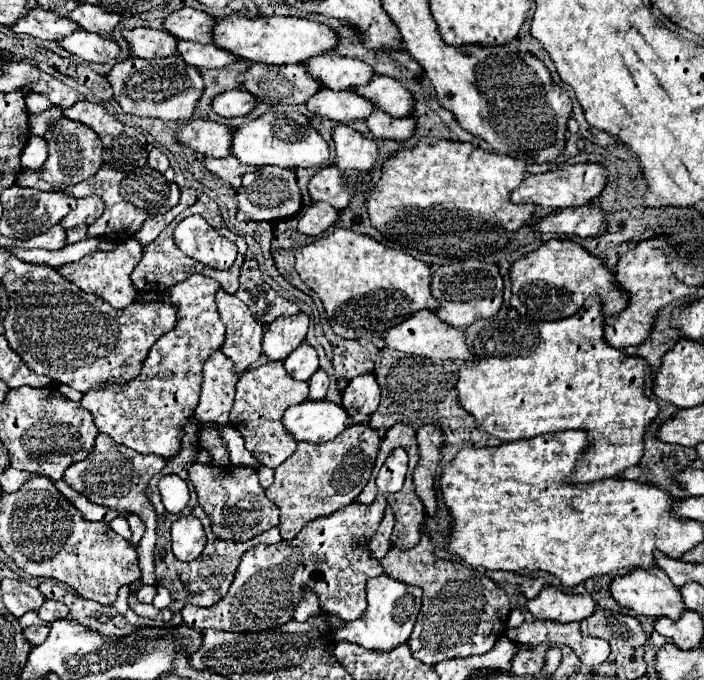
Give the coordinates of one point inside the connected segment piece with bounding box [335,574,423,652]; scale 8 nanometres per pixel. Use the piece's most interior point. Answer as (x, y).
(392, 607)

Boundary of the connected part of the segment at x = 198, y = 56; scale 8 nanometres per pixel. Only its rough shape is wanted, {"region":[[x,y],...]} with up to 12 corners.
{"region":[[177,42],[179,56],[195,68],[223,68],[235,56],[215,44]]}

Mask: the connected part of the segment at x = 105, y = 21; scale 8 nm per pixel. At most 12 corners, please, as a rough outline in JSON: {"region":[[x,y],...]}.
{"region":[[79,4],[67,18],[81,30],[109,36],[121,20],[91,4]]}

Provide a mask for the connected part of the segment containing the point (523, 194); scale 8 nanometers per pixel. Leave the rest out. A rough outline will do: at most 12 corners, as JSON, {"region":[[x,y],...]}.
{"region":[[601,164],[527,176],[511,202],[583,206],[605,188]]}

